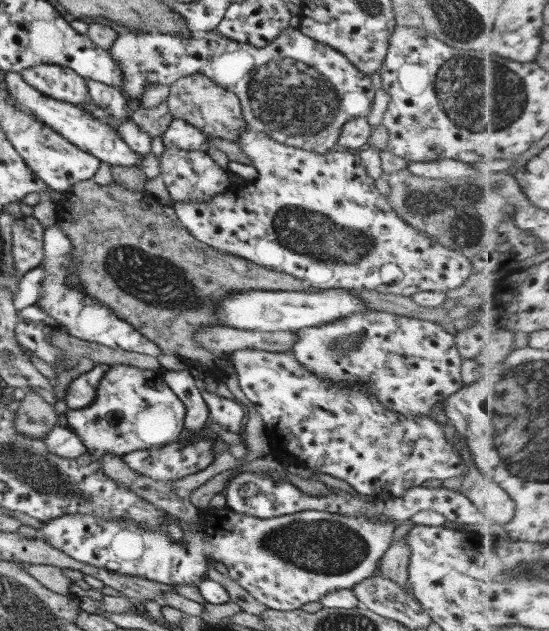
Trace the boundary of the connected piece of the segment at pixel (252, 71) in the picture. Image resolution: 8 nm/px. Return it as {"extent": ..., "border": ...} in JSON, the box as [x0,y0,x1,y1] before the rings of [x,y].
{"extent":[109,26,376,154],"border":[[[293,26],[284,28],[284,31],[266,47],[254,47],[249,43],[238,43],[237,41],[232,41],[231,39],[224,37],[221,33],[195,34],[191,35],[191,37],[183,39],[183,37],[176,37],[175,35],[152,35],[146,33],[134,34],[132,32],[128,32],[125,35],[123,34],[117,37],[116,41],[109,49],[109,54],[114,61],[117,61],[117,65],[119,65],[121,77],[123,77],[123,86],[121,87],[121,91],[129,99],[138,99],[138,101],[141,101],[142,95],[144,95],[144,88],[149,83],[162,83],[162,85],[170,85],[184,76],[204,74],[206,77],[212,79],[212,81],[215,81],[218,85],[221,85],[224,89],[237,94],[240,98],[242,113],[244,119],[247,121],[248,128],[251,128],[256,132],[264,132],[271,138],[278,140],[278,143],[282,143],[283,145],[304,149],[305,151],[312,151],[318,154],[326,154],[328,151],[332,151],[337,148],[338,138],[341,134],[341,127],[347,121],[357,117],[367,117],[370,111],[372,111],[372,101],[376,90],[372,84],[372,80],[370,80],[370,76],[363,74],[351,61],[348,61],[348,58],[344,54],[341,54],[340,51],[336,51],[333,47],[324,45],[323,43],[317,42],[315,39],[304,35],[299,28],[295,28]]]}

